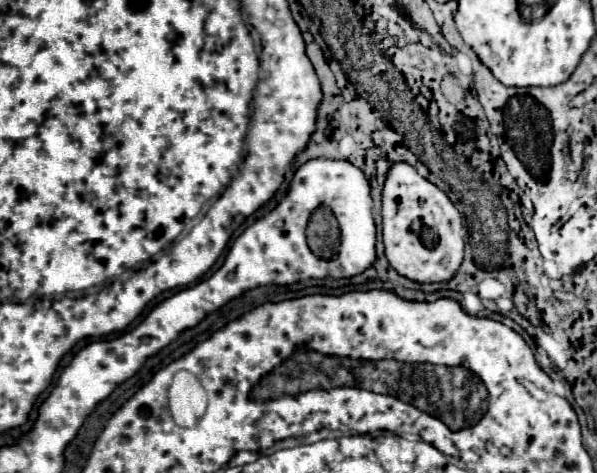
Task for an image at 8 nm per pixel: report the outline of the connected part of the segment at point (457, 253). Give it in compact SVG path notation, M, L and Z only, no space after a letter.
M407 163L389 169L383 187L383 243L387 261L399 275L417 283L451 281L465 253L461 227L461 213L437 185L423 179Z

